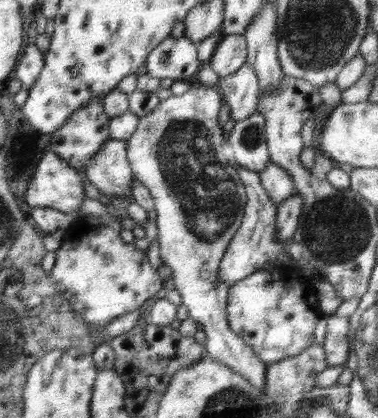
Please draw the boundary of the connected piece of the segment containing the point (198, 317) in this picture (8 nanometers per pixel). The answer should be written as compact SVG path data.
M190 86L181 95L172 94L161 101L146 117L138 121L136 131L128 137L127 157L137 181L149 190L154 199L154 209L158 215L155 222L158 229L157 242L160 245L160 257L164 265L172 269L175 299L186 306L188 317L202 324L206 334L202 343L205 355L214 361L230 367L234 373L244 375L248 381L264 394L267 363L258 358L250 344L244 342L228 325L227 302L229 295L228 282L218 278L220 261L226 253L231 240L241 227L247 203L245 186L235 169L236 161L224 141L223 122L219 119L223 105L220 86Z

